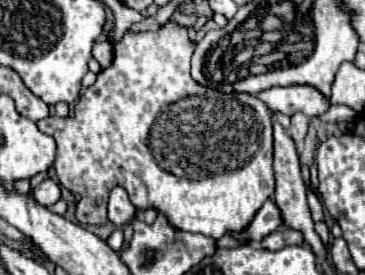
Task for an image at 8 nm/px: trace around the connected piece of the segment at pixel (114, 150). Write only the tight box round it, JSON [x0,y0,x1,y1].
[37,23,275,239]

